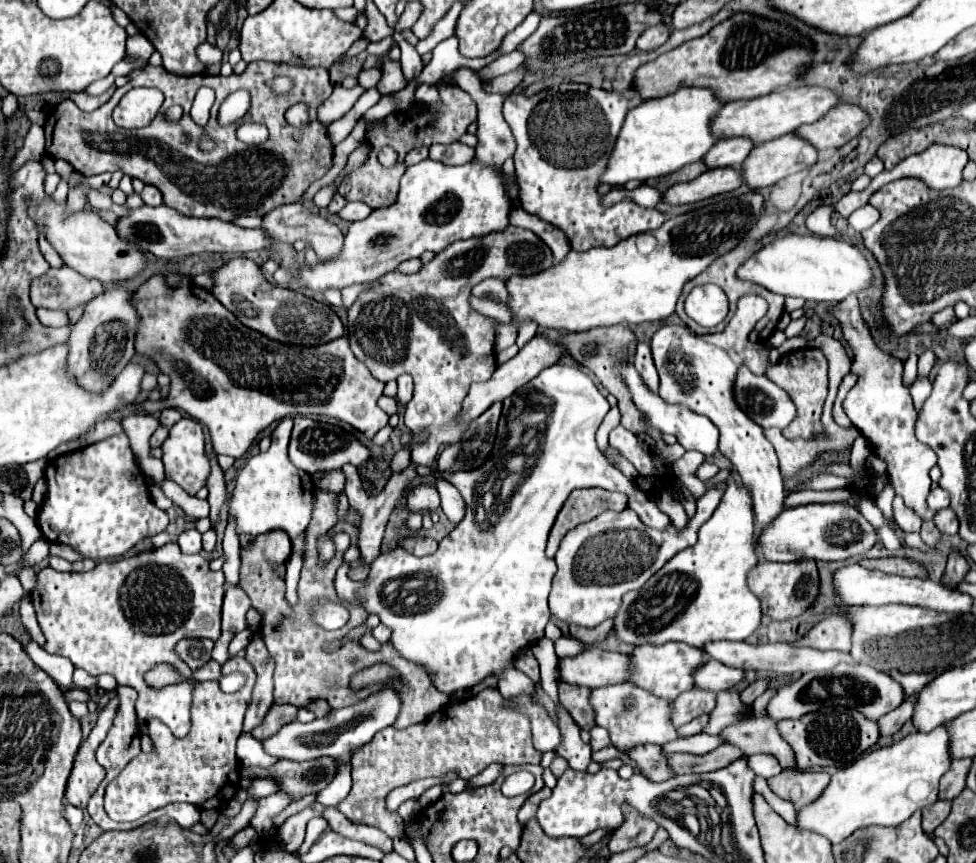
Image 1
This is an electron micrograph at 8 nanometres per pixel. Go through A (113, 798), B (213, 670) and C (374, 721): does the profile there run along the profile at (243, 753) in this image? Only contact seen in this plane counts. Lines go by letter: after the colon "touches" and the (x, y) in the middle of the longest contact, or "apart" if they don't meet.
A: touches (235, 750)
B: apart
C: touches (268, 752)

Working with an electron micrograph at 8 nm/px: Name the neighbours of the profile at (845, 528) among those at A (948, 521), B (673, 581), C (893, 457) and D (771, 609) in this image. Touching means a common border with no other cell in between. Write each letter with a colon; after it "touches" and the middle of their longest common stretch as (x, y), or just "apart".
A: apart
B: touches (757, 543)
C: apart
D: touches (788, 561)

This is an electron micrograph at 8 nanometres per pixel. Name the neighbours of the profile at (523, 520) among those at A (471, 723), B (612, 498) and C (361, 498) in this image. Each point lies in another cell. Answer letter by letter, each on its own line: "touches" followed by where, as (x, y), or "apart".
A: touches (501, 693)
B: touches (565, 501)
C: touches (373, 559)

